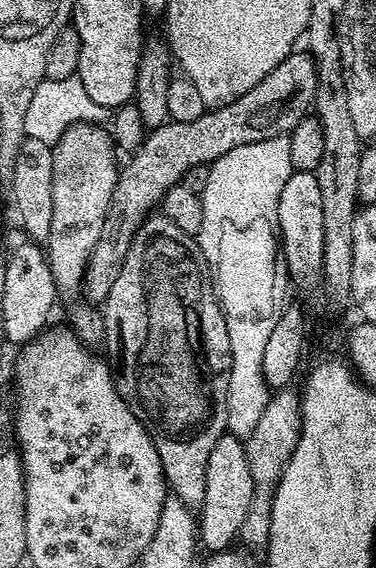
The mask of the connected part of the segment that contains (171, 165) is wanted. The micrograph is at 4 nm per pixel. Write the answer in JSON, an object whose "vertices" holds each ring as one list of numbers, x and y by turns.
{"vertices":[[296,49,288,55,254,89,242,93,234,101,230,101,224,107,214,107,205,110,198,121,178,121,163,123,160,127,153,127,145,134,140,148,131,152,128,164,119,168,116,177,116,188,112,194,112,204,108,210,106,221,102,225,102,237,98,245,94,245,94,253,90,253,86,273,84,274,84,286,82,295,89,304,103,304,104,298,110,293,114,281,118,281,118,273,122,273,122,261,126,261,126,253,138,233,138,229,144,224,145,219,153,214,161,206,164,194,170,188,177,186,183,180,186,172,195,167,210,165,218,157,230,153,230,149,238,149,242,145,250,145,267,139,278,139,287,136,304,119,304,114,313,110,316,102,316,63,307,50]]}

